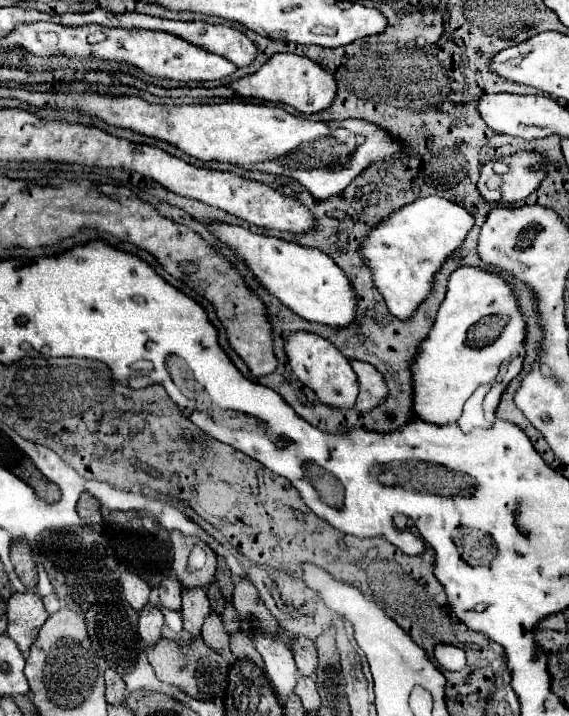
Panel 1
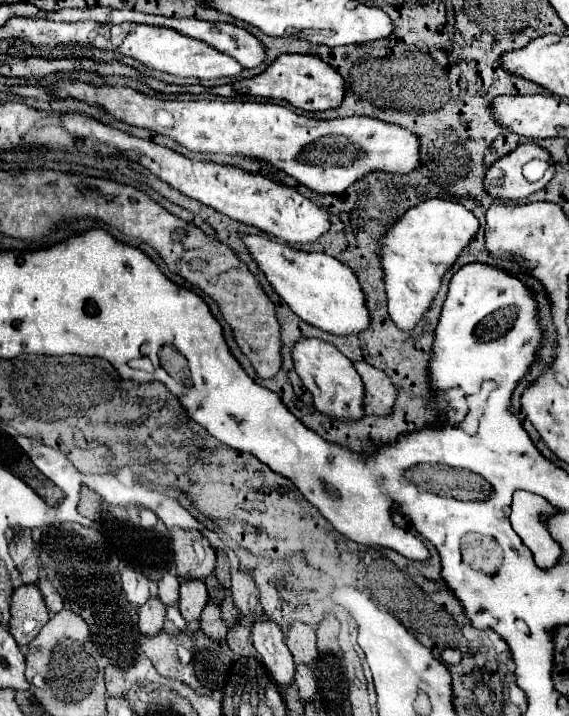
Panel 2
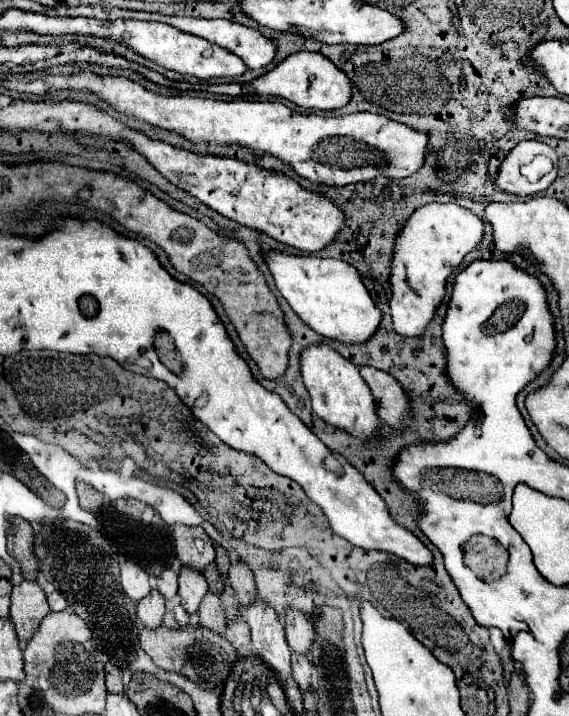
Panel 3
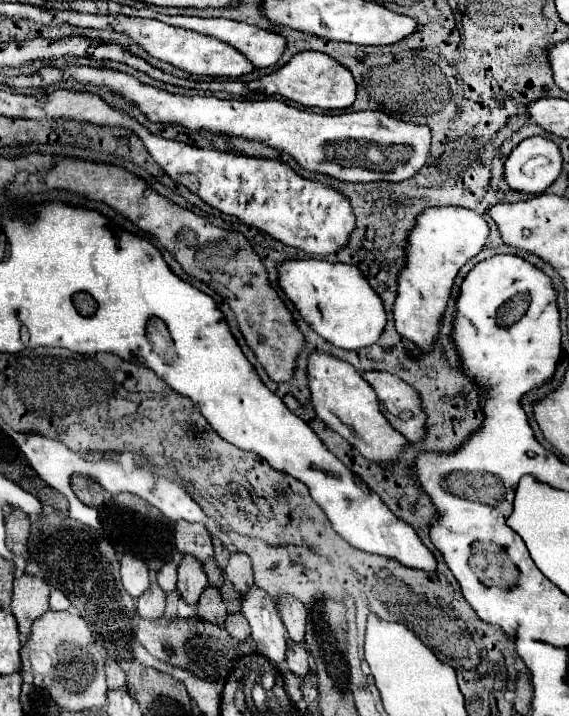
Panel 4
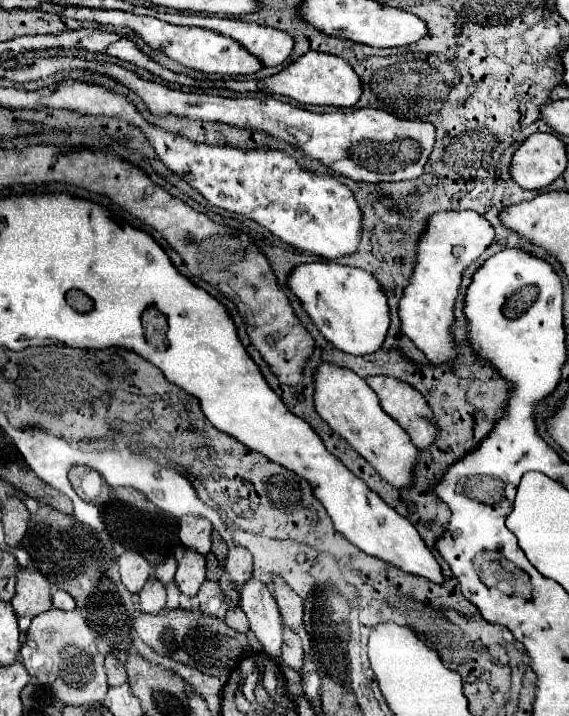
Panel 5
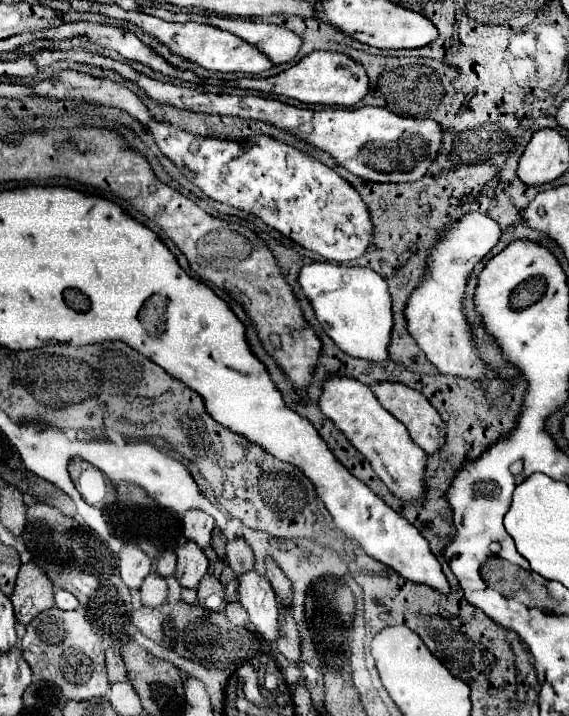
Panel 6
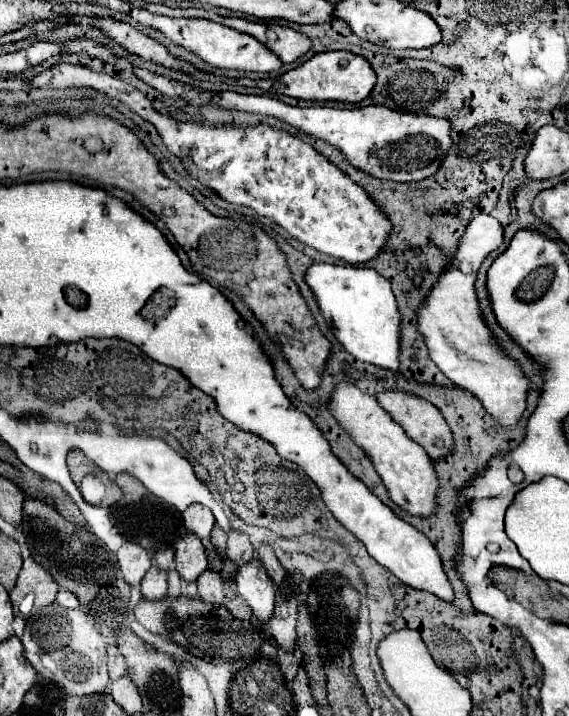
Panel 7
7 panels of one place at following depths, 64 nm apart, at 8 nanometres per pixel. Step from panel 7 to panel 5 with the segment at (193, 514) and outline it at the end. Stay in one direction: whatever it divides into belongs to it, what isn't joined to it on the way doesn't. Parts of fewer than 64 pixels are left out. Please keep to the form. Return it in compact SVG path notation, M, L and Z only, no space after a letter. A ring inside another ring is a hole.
M182 516L180 518L180 542L186 548L196 548L200 554L210 552L210 534L212 534L212 524L210 520L202 516Z

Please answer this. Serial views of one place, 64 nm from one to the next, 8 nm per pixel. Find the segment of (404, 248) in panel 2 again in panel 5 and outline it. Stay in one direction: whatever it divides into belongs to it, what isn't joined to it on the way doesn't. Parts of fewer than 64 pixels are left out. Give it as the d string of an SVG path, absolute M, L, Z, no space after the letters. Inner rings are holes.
M438 212L436 216L430 216L428 228L424 232L424 236L420 236L420 244L418 244L418 262L412 274L412 280L408 284L408 288L404 290L404 296L400 300L400 322L402 322L402 332L410 336L410 340L426 354L426 358L432 364L452 364L460 352L458 342L454 338L454 302L458 298L460 292L460 284L462 284L462 274L464 270L476 262L486 248L494 242L494 226L480 216L478 212Z

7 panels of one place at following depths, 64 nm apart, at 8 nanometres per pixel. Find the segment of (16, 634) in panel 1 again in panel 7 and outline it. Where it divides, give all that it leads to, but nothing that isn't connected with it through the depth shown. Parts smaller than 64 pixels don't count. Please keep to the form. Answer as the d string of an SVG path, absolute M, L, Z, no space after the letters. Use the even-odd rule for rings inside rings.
M32 558L24 560L24 566L20 570L18 582L10 592L10 600L14 606L14 614L18 614L18 604L20 600L34 592L36 600L34 600L34 608L44 608L50 606L56 600L56 592L58 592L58 584L56 580L50 576L50 572L46 572L38 562L34 562Z

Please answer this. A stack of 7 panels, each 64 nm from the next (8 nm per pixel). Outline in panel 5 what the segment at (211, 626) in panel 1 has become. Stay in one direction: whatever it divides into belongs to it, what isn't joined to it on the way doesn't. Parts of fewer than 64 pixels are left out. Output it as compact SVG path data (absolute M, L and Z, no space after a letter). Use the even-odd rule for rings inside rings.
M204 580L204 584L198 590L198 600L200 600L200 610L204 614L212 614L216 618L224 618L228 604L224 600L224 594L214 580Z

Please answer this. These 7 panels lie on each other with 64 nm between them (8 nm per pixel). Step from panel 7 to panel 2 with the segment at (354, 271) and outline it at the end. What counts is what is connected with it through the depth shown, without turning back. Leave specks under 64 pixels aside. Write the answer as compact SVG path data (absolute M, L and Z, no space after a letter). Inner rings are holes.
M246 236L244 240L272 288L304 322L334 336L354 336L370 328L372 318L366 308L364 290L360 288L352 268L328 254L294 250L270 238Z

